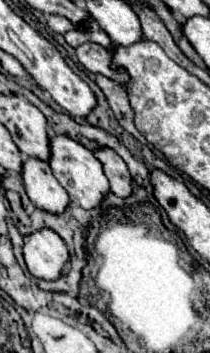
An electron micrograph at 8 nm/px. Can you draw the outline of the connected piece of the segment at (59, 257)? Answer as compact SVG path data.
M42 228L28 236L24 244L24 260L32 276L56 280L62 276L70 256L64 240L54 230Z

